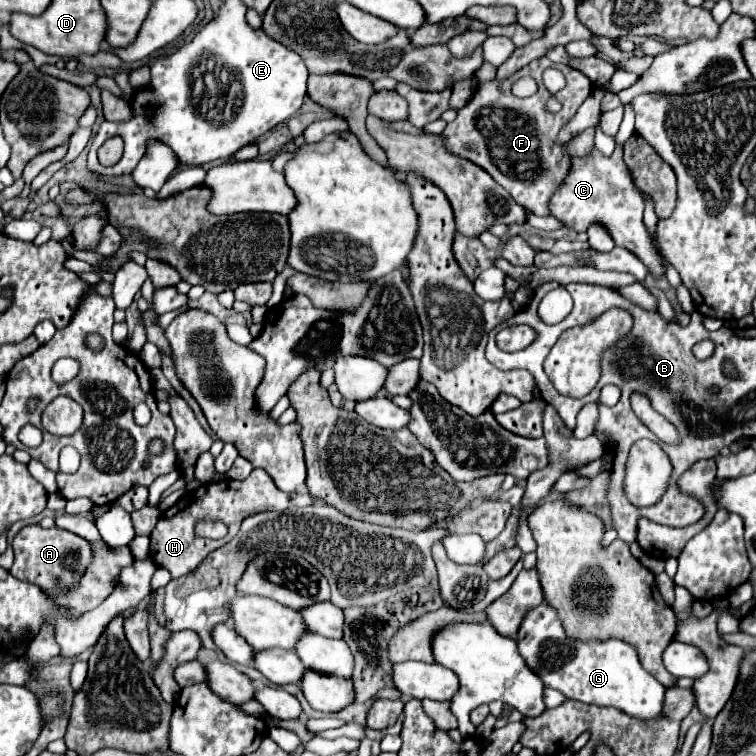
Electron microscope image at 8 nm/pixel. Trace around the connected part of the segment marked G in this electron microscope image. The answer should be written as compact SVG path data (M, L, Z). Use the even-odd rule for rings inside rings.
M546 600L526 612L514 640L526 666L548 688L562 692L568 700L596 706L614 706L640 720L658 718L662 714L662 700L666 688L642 668L638 652L630 642L624 642L620 638L572 638L566 634L556 608L550 606Z

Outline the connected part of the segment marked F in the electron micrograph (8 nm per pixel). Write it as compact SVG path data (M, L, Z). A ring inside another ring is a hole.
M542 58L534 60L532 64L502 82L490 80L480 84L474 90L470 102L458 110L458 116L440 134L442 146L450 154L470 160L476 166L484 168L504 190L510 192L510 196L520 206L532 210L538 216L548 216L548 198L556 190L556 184L560 184L560 180L564 180L564 176L568 174L570 154L566 152L566 146L556 146L558 130L574 116L578 106L586 100L586 94L590 94L590 80L584 78L582 72L576 72L574 68L568 68L564 64L554 66L566 76L566 86L556 94L562 104L562 110L558 114L548 114L544 110L550 92L544 88L542 82ZM522 76L532 76L538 82L538 92L530 98L516 98L510 92L510 86ZM468 142L476 144L474 152L464 148Z

